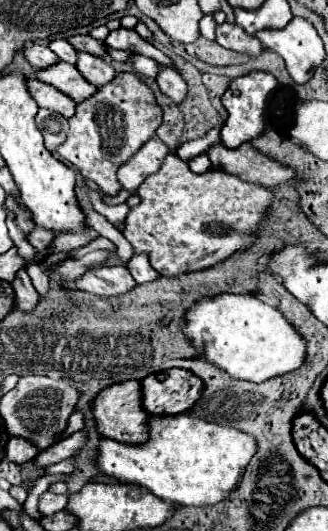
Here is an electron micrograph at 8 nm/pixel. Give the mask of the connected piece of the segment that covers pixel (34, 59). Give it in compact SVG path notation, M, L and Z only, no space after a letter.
M28 44L24 48L24 56L36 70L44 70L60 62L60 58L48 46L42 46L42 44Z

